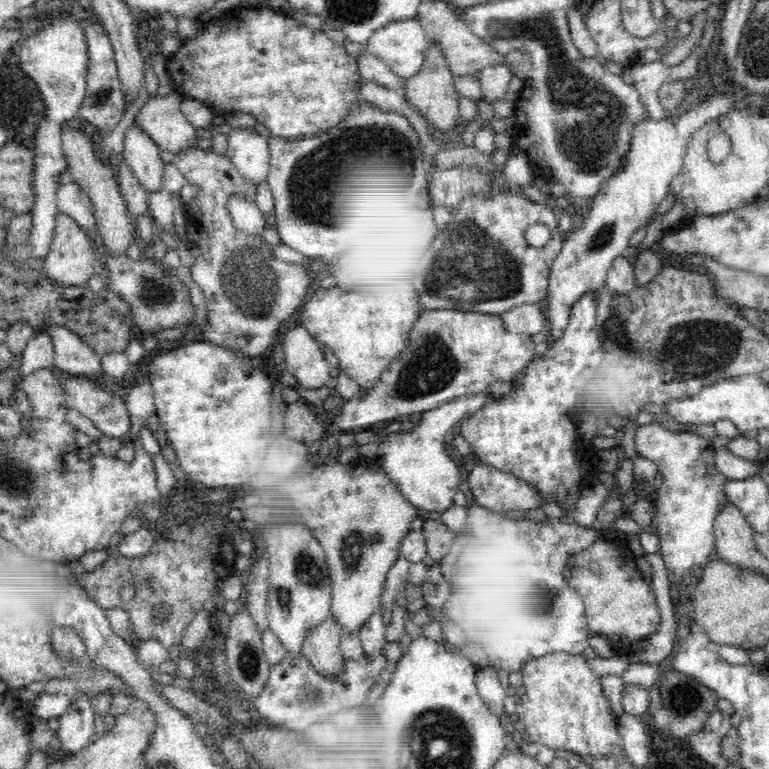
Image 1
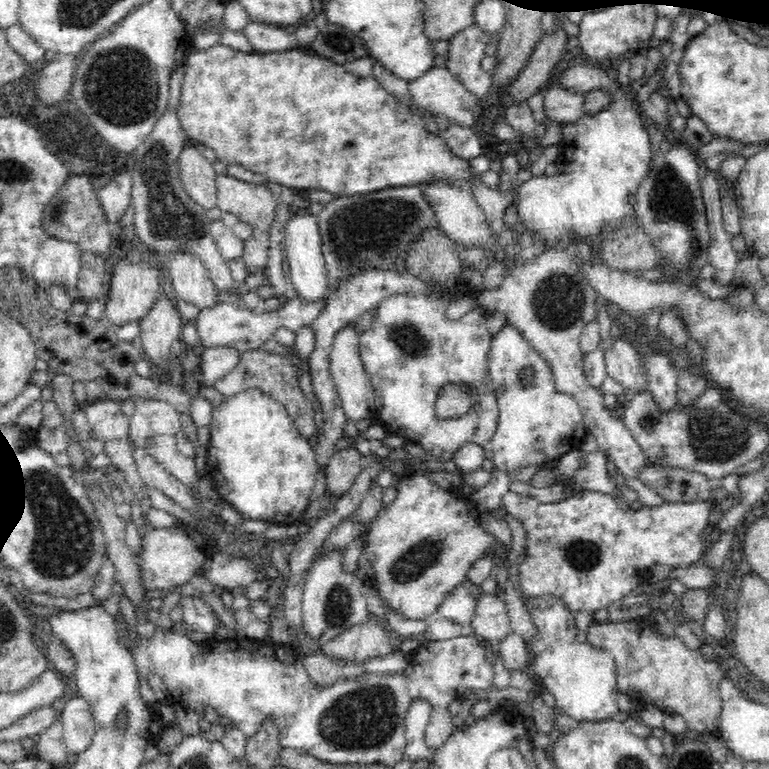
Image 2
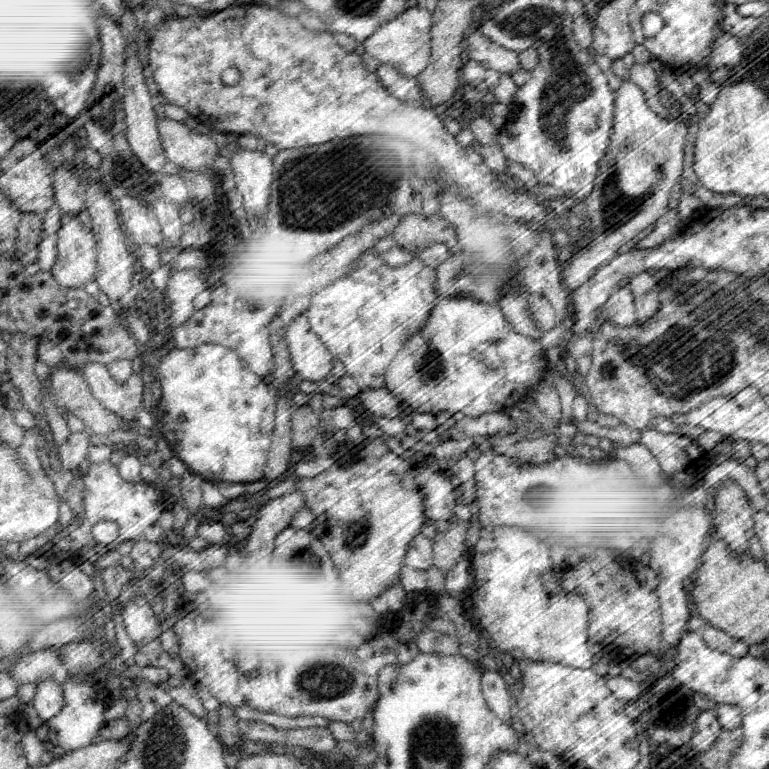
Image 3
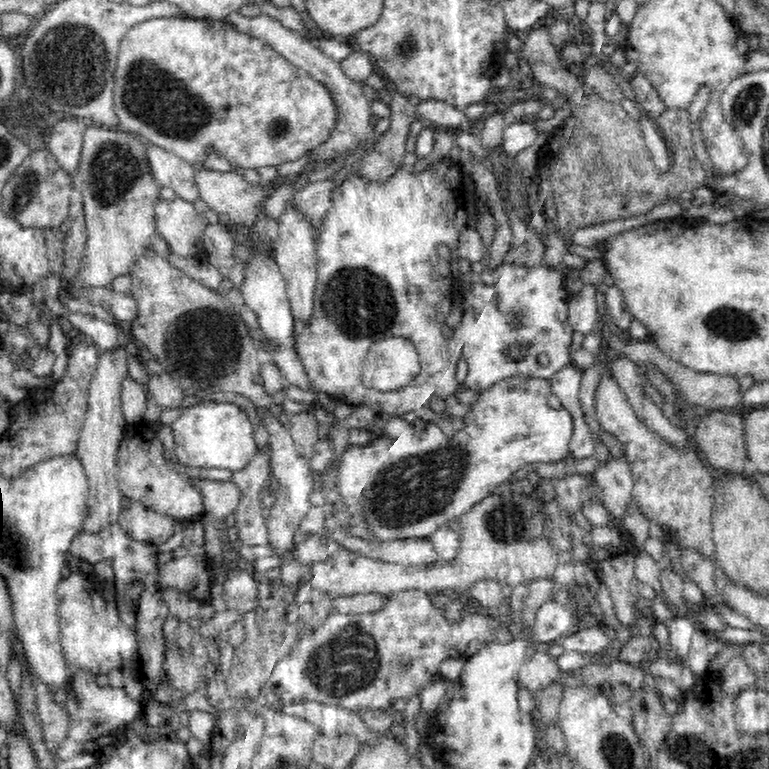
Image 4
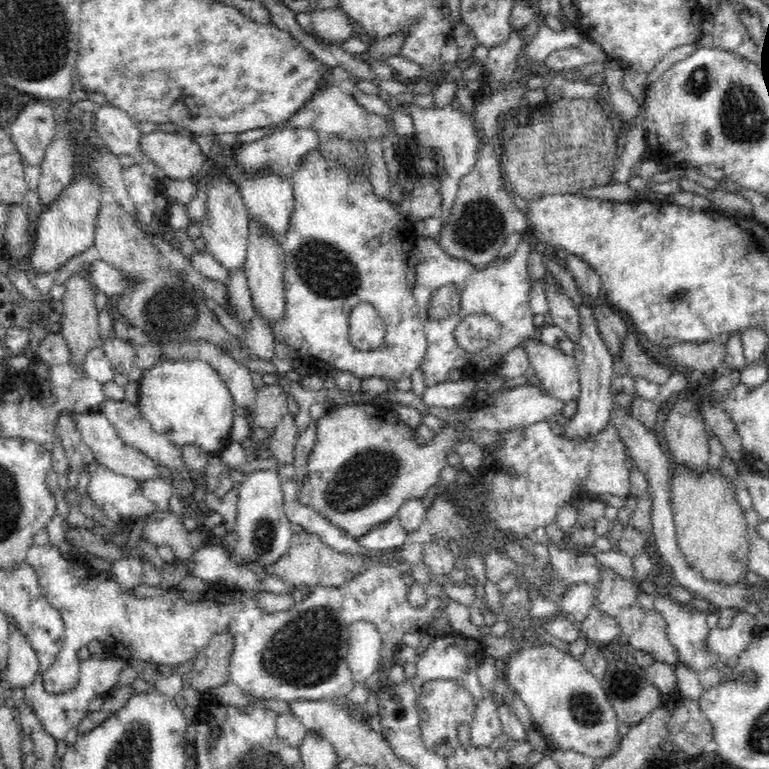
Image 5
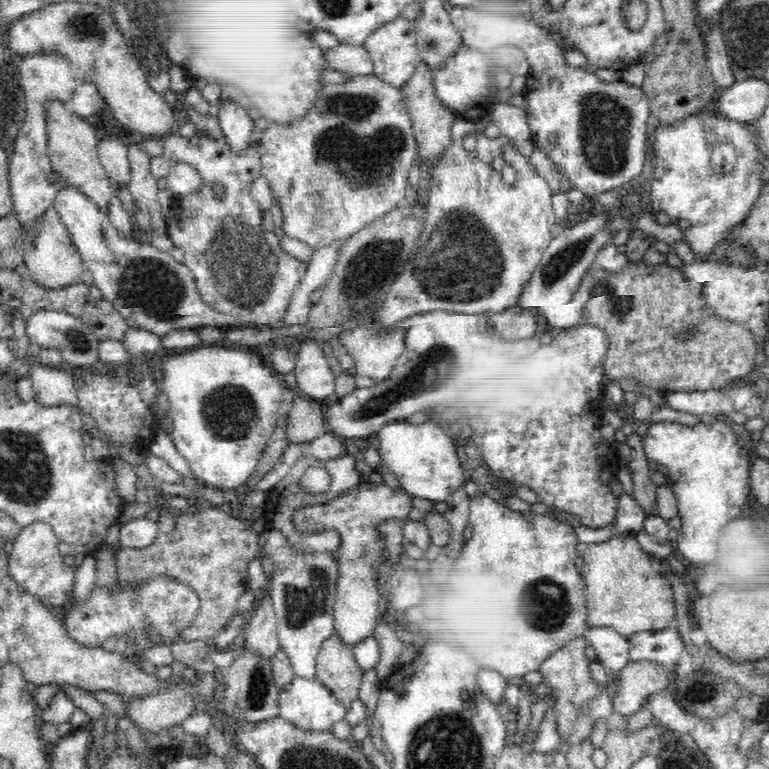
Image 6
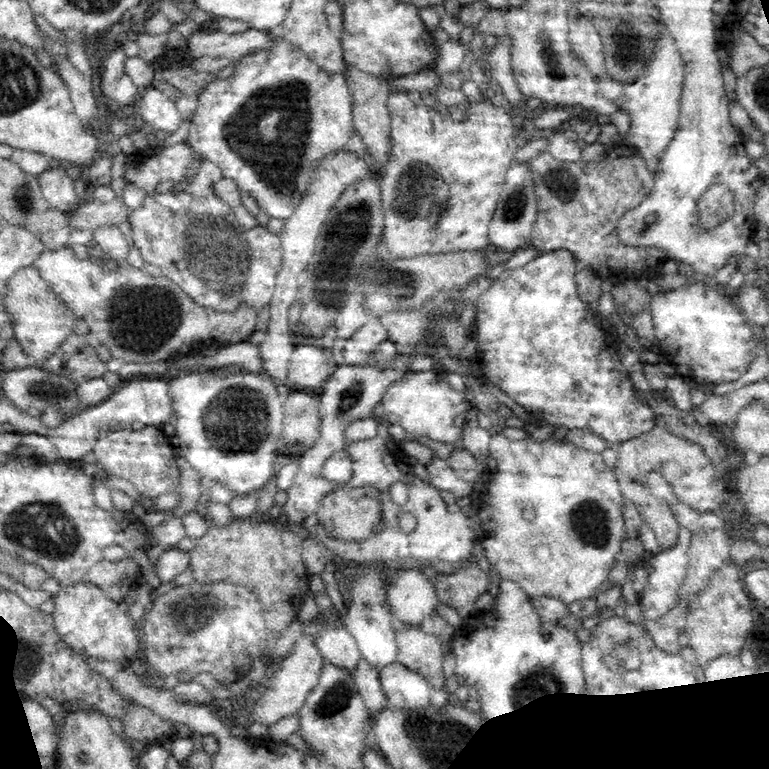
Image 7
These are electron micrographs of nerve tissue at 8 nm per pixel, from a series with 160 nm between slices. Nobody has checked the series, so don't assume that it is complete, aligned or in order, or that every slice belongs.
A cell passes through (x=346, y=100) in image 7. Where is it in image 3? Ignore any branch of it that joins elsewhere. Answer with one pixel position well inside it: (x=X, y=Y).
(x=320, y=194)

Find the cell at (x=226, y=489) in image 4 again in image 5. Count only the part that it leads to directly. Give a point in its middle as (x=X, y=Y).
(x=125, y=416)

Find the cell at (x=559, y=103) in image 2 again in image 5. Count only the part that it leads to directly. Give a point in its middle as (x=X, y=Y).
(x=489, y=16)

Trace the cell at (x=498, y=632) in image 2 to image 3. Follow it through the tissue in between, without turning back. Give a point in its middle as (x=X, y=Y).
(x=449, y=545)

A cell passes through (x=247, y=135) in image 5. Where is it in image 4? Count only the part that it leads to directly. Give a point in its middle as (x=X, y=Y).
(x=352, y=129)

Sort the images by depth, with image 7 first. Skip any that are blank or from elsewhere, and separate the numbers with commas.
7, 6, 1, 3, 2, 5, 4

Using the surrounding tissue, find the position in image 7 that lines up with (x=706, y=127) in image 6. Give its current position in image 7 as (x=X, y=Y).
(x=630, y=10)

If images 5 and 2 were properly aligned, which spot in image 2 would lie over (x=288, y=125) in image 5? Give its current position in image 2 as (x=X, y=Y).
(x=378, y=192)

